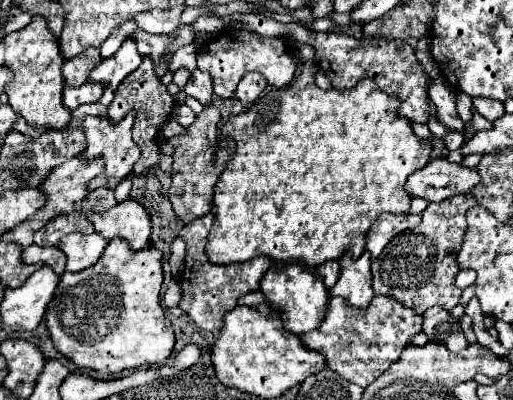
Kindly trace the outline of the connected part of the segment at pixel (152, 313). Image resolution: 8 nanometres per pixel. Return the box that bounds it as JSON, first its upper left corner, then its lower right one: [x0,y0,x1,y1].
[46,239,176,373]

